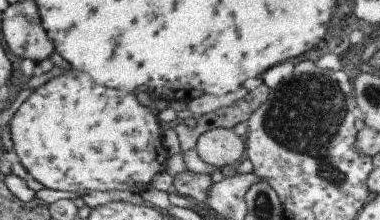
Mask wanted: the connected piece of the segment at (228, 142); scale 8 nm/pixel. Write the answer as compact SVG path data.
M212 129L204 133L196 144L196 150L207 165L221 169L242 156L245 144L230 129Z

